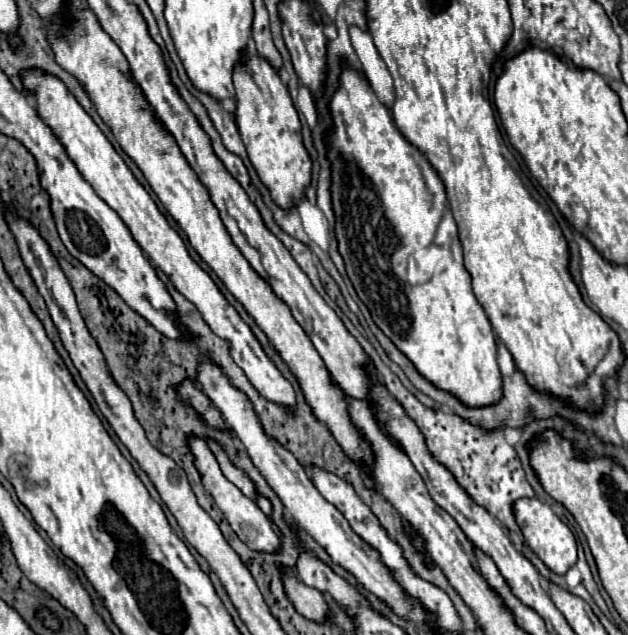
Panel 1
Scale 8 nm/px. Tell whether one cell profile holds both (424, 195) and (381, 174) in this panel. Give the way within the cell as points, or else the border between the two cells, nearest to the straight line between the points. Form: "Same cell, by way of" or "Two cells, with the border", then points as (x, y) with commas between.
Same cell, by way of (416, 205)

